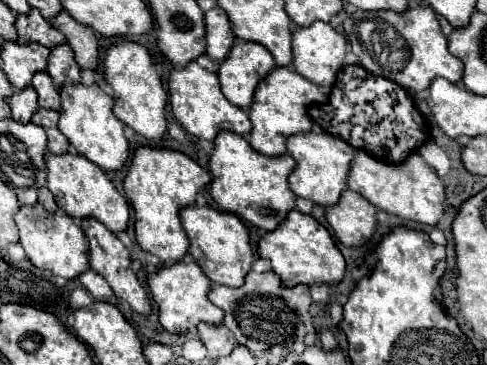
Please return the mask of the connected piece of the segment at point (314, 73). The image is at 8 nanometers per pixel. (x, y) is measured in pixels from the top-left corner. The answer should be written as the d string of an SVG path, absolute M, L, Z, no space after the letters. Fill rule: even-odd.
M316 20L314 24L310 24L310 28L300 26L292 32L292 54L294 54L292 66L298 74L302 74L304 78L318 86L332 86L338 70L344 66L346 40L330 24Z

